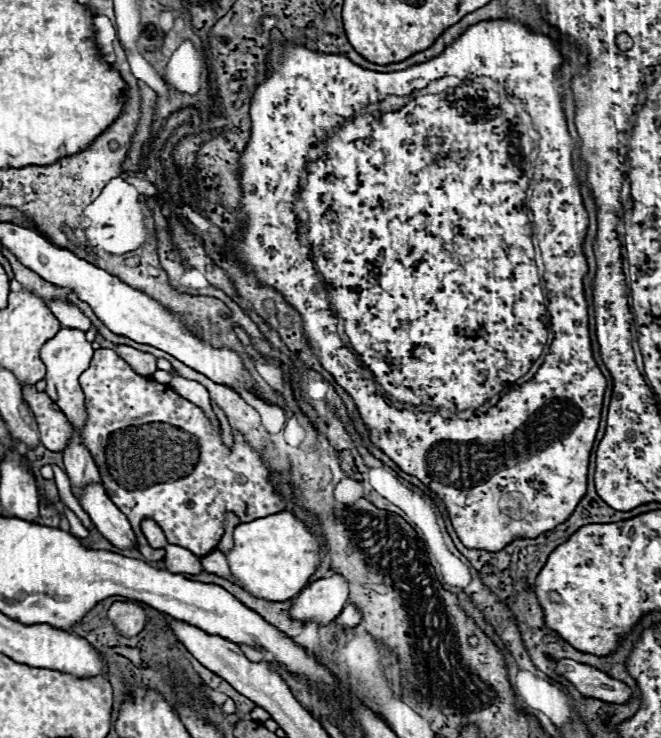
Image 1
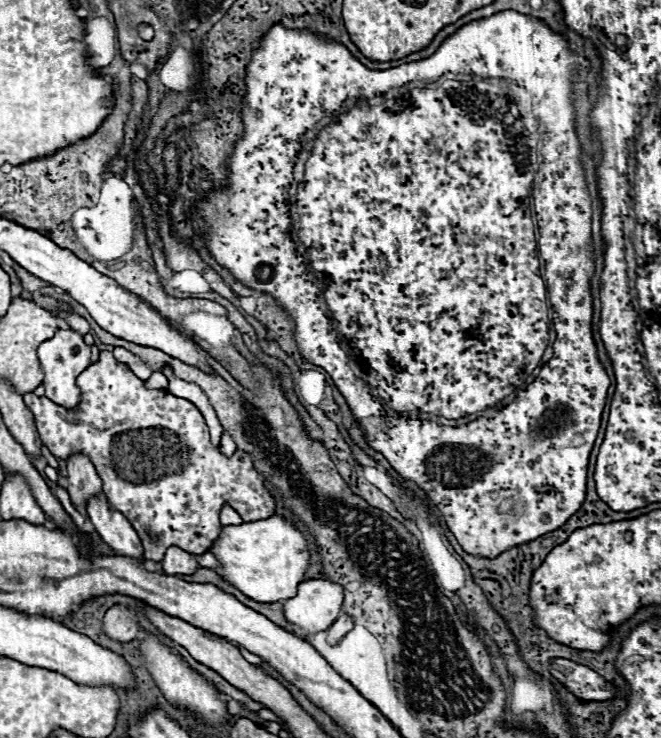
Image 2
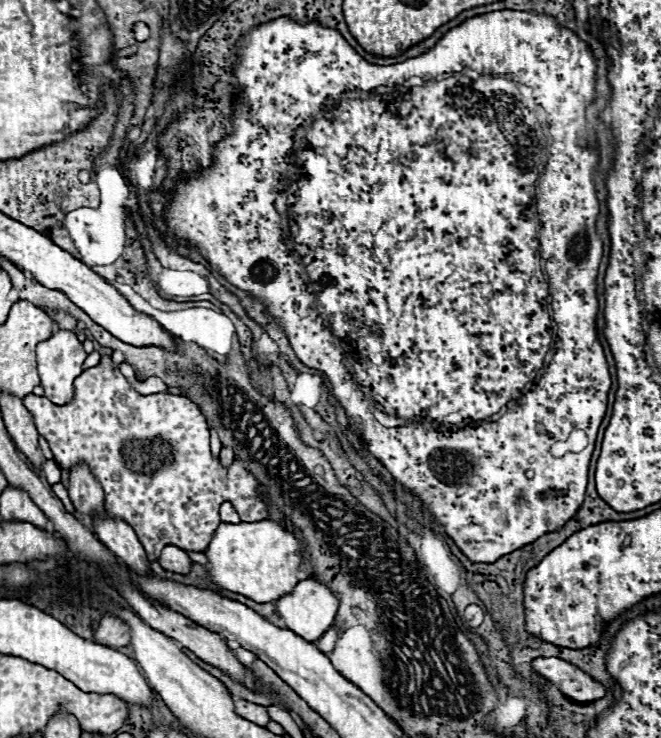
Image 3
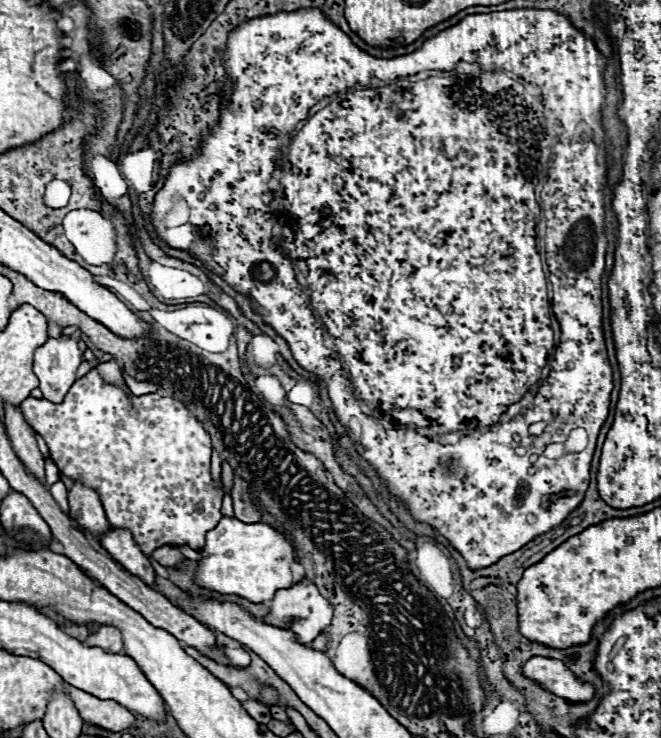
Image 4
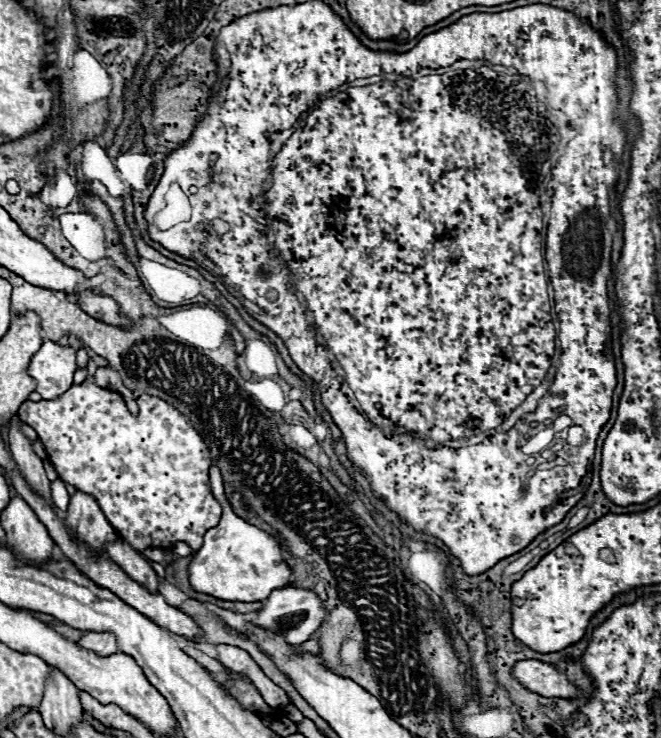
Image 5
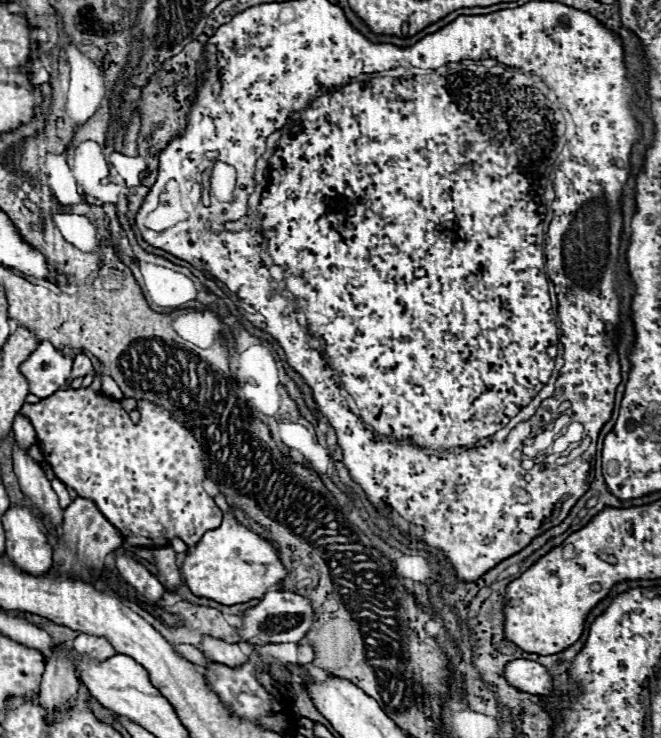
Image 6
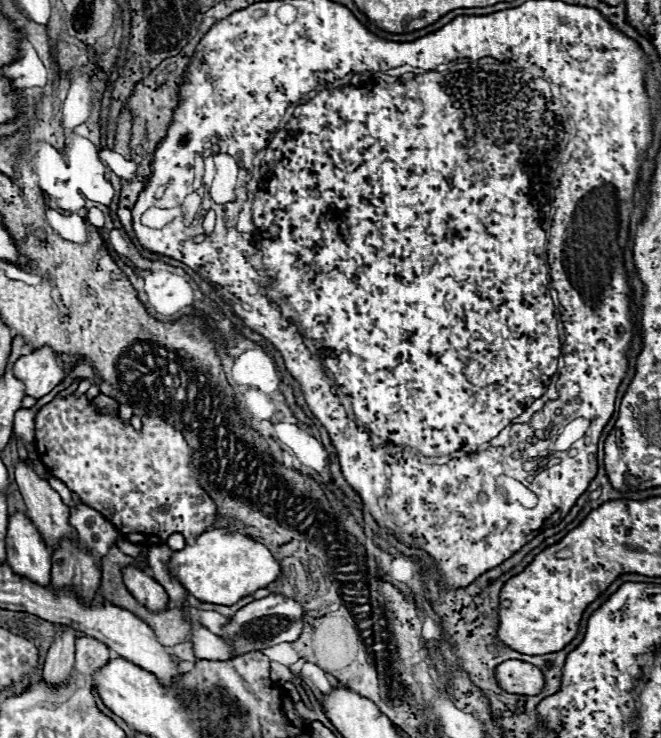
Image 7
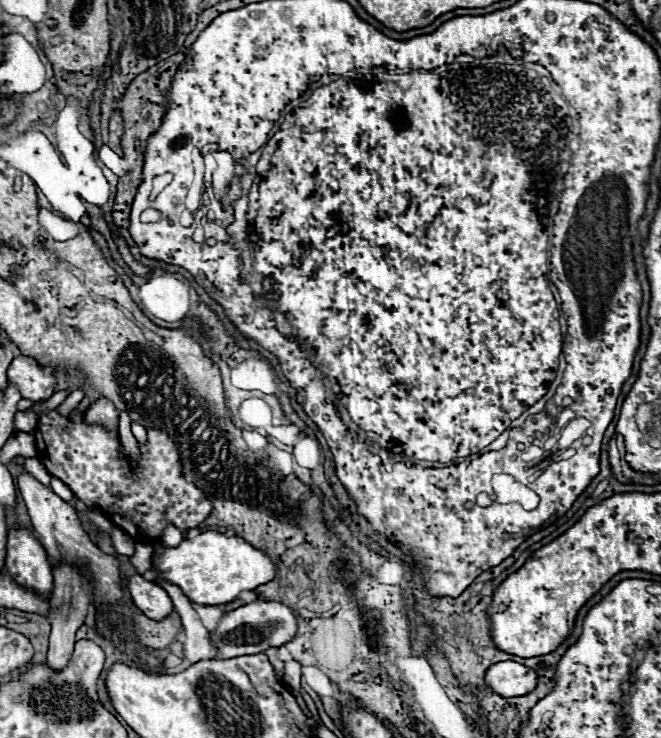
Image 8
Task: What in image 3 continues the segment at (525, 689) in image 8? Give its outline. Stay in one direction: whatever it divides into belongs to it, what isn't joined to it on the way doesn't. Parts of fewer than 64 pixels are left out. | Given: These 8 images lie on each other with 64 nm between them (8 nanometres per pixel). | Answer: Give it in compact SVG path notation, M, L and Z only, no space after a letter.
M534 658L532 672L552 682L564 696L576 702L592 702L604 696L604 686L592 680L586 672L560 658Z

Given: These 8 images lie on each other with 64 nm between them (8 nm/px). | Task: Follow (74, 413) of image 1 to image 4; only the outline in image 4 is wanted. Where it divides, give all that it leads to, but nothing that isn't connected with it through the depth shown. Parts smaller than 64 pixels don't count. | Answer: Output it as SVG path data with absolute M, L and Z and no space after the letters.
M70 336L48 338L34 352L34 374L40 380L40 390L46 400L60 402L64 400L68 388L76 382L76 370L82 362L78 342Z

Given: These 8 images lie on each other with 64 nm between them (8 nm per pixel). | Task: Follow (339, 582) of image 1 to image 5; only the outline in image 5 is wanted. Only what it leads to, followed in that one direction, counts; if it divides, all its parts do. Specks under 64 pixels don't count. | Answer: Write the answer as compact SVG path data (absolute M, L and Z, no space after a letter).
M276 588L272 590L272 594L264 600L264 606L262 610L254 612L254 618L250 620L252 626L256 628L264 628L264 630L270 630L270 632L276 632L280 634L288 644L302 644L306 640L310 640L312 632L322 624L326 616L326 610L320 602L320 598L310 592L310 590L300 590L300 588Z

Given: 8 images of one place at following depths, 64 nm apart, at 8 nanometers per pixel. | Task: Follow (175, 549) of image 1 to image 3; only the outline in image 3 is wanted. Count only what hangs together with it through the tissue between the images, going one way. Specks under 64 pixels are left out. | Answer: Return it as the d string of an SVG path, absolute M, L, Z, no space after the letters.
M166 546L158 558L158 562L168 570L168 572L178 572L178 574L188 574L192 560L188 554L176 546Z

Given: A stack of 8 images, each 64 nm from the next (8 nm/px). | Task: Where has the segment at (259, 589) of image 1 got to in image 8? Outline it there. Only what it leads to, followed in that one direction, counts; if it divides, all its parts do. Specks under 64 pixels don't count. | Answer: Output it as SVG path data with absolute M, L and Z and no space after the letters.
M202 532L192 540L184 538L176 548L166 546L164 542L156 542L154 548L160 548L160 556L154 558L152 578L178 586L194 604L228 604L236 600L240 592L254 590L274 576L274 564L266 552L246 544L238 536L226 538L220 532Z

